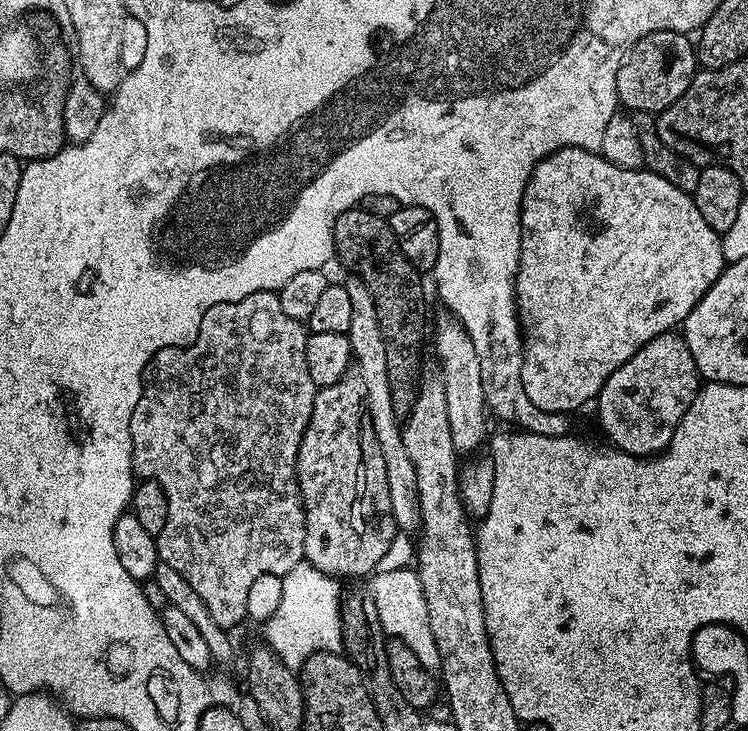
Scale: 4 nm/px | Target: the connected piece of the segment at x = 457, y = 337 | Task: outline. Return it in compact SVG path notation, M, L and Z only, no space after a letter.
M447 310L436 316L436 356L440 359L438 375L446 390L446 418L450 422L450 438L458 454L472 452L484 440L488 428L489 413L482 394L482 369L478 367L478 354L474 354L474 342L460 321Z

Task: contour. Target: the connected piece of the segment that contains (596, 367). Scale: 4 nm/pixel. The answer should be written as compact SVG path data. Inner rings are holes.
M563 148L545 160L539 160L528 179L520 207L520 268L516 272L516 306L524 341L522 387L526 390L526 398L530 398L538 410L561 414L572 414L575 408L582 407L587 400L588 403L595 401L606 378L610 378L610 374L614 374L622 362L634 358L634 354L638 354L638 350L642 350L642 346L646 346L646 342L658 334L671 332L683 325L690 310L694 310L702 294L714 286L724 267L726 261L721 233L712 229L706 223L706 218L702 218L691 195L666 182L666 178L658 178L658 174L647 170L622 170L606 162L603 156L581 148Z

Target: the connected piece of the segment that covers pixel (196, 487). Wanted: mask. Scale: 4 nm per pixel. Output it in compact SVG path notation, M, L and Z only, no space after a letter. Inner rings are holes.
M259 292L233 304L220 304L204 319L194 343L183 348L163 348L152 358L144 377L144 393L138 398L138 406L134 406L134 418L130 418L132 471L140 480L158 482L158 486L166 490L168 499L166 526L162 526L162 530L155 537L156 555L163 563L174 566L174 570L178 570L178 574L182 574L182 578L190 582L198 598L206 602L206 610L210 610L214 622L229 630L235 630L243 622L244 615L248 612L248 599L252 596L252 587L263 576L282 578L304 560L306 526L304 506L300 503L296 463L318 391L316 383L310 378L310 370L306 370L306 342L309 335L307 327L301 321L290 318L286 310L282 310L282 302L276 292Z

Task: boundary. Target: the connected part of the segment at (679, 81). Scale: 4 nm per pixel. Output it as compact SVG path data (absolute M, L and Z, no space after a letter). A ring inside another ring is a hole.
M658 30L646 34L629 52L624 55L624 64L618 70L616 98L624 104L629 113L651 112L659 114L666 110L682 94L686 94L686 86L690 86L692 77L698 71L698 61L693 41L682 32Z

